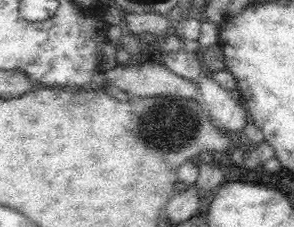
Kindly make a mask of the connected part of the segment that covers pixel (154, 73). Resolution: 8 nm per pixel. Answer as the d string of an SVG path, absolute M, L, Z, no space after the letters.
M149 60L142 64L116 66L104 73L108 84L126 92L131 99L146 97L180 97L200 101L198 86L174 75L159 62Z

